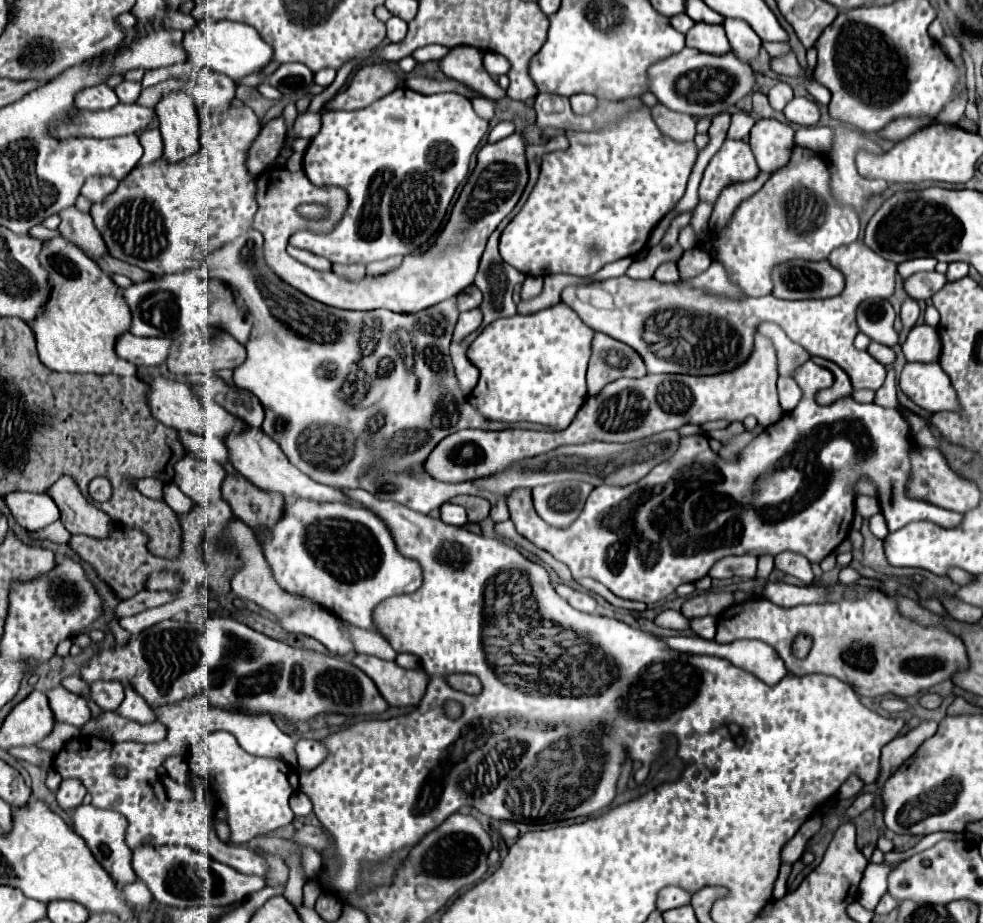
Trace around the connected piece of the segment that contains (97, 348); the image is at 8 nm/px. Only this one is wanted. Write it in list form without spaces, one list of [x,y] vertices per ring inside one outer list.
[[[56,236],[42,244],[38,254],[42,268],[48,272],[50,282],[50,296],[42,306],[42,312],[32,320],[32,330],[36,338],[36,350],[44,366],[54,372],[92,372],[92,374],[116,374],[116,376],[134,376],[136,366],[118,358],[114,352],[116,338],[130,328],[130,310],[120,298],[120,288],[106,276],[106,272],[88,258],[74,242]]]

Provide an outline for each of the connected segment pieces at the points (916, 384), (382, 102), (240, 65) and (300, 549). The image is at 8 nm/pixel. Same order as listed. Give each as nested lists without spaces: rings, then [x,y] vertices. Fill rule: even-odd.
[[[906,362],[900,374],[900,390],[916,404],[928,412],[956,412],[960,402],[956,390],[950,384],[950,378],[944,374],[938,362],[920,364]]]
[[[398,88],[362,110],[324,112],[320,132],[310,140],[302,160],[304,172],[308,168],[306,176],[316,186],[342,186],[350,196],[350,204],[332,234],[320,236],[300,230],[290,237],[289,244],[342,264],[368,264],[396,254],[406,256],[418,252],[440,230],[446,208],[460,182],[466,178],[470,156],[486,130],[488,122],[472,110],[468,98],[458,94],[424,96],[410,88]]]
[[[218,20],[208,26],[202,26],[202,22],[196,22],[192,30],[184,32],[182,46],[188,54],[188,60],[194,62],[194,66],[198,68],[208,66],[214,72],[226,74],[232,80],[240,80],[252,72],[258,72],[272,60],[272,48],[260,38],[260,34],[252,26],[232,22],[232,20]]]
[[[296,498],[286,502],[282,518],[266,530],[260,528],[256,538],[282,590],[310,598],[358,628],[374,630],[372,610],[378,602],[416,592],[422,584],[420,564],[400,556],[382,520],[354,504]]]

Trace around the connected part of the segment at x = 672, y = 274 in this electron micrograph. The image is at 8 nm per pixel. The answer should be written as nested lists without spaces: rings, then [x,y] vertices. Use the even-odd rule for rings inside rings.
[[[664,262],[656,268],[654,272],[654,278],[658,282],[678,282],[680,276],[678,276],[678,268],[676,268],[676,262]]]

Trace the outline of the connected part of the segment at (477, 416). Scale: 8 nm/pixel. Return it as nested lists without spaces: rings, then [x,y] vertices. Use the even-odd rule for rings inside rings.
[[[246,230],[244,234],[240,234],[238,238],[234,238],[232,242],[216,248],[214,252],[208,254],[206,258],[206,268],[210,272],[210,278],[214,280],[220,280],[224,282],[226,286],[242,286],[240,288],[240,294],[242,294],[242,300],[250,306],[250,312],[252,312],[252,332],[250,332],[250,338],[246,342],[246,350],[248,350],[248,358],[242,366],[234,368],[234,384],[238,388],[244,388],[244,390],[250,390],[252,394],[258,396],[258,400],[262,402],[264,406],[264,412],[266,412],[266,418],[262,422],[262,430],[266,434],[270,434],[270,438],[274,438],[282,452],[288,456],[288,460],[304,474],[308,474],[312,480],[320,482],[320,484],[326,484],[326,486],[332,486],[332,488],[362,488],[370,494],[374,494],[376,498],[380,500],[392,500],[392,502],[398,502],[398,504],[404,504],[416,512],[422,512],[422,514],[428,514],[436,508],[440,508],[444,502],[448,502],[450,498],[458,496],[458,494],[470,494],[470,496],[480,496],[480,498],[486,498],[490,504],[492,504],[492,520],[494,522],[504,522],[508,520],[508,506],[506,506],[506,498],[508,494],[514,490],[514,488],[534,488],[532,490],[532,496],[534,496],[534,508],[538,512],[538,516],[548,522],[550,526],[554,528],[566,528],[570,526],[570,522],[574,522],[588,498],[588,494],[592,492],[594,486],[600,486],[600,484],[610,484],[610,486],[628,486],[632,482],[638,482],[640,478],[644,478],[652,466],[664,462],[666,458],[670,458],[670,454],[674,454],[674,448],[678,448],[678,432],[660,432],[660,434],[652,434],[650,438],[642,438],[642,440],[634,440],[630,444],[606,444],[606,442],[588,442],[588,444],[582,444],[578,446],[578,456],[574,458],[574,454],[564,454],[564,452],[574,452],[572,446],[564,446],[564,448],[558,448],[558,450],[550,450],[546,454],[540,454],[540,456],[534,456],[530,458],[528,462],[528,472],[518,472],[518,474],[504,474],[504,490],[494,490],[494,482],[496,482],[496,476],[490,476],[490,478],[478,478],[478,480],[468,480],[468,482],[460,482],[460,484],[448,484],[448,482],[440,482],[440,480],[434,480],[426,474],[424,470],[424,460],[426,456],[430,454],[432,446],[438,444],[442,438],[462,430],[462,428],[482,428],[482,430],[502,430],[506,428],[504,422],[492,422],[488,418],[484,418],[474,406],[470,406],[470,402],[466,400],[466,396],[462,394],[460,390],[460,384],[456,380],[456,374],[454,374],[454,366],[452,366],[452,360],[450,360],[450,354],[448,354],[448,346],[450,346],[450,340],[452,340],[452,330],[456,326],[456,320],[458,320],[458,306],[456,306],[456,300],[454,298],[448,298],[444,302],[438,302],[436,306],[430,306],[422,312],[416,312],[416,314],[394,314],[394,312],[388,312],[388,310],[372,310],[372,312],[348,312],[348,310],[338,310],[338,308],[330,308],[326,304],[320,304],[312,298],[308,298],[306,294],[302,294],[300,290],[292,288],[290,284],[286,284],[284,280],[280,280],[272,270],[270,266],[266,264],[264,260],[264,246],[262,246],[262,234],[258,230]],[[326,424],[332,424],[332,426],[342,426],[344,430],[350,430],[354,434],[354,454],[352,458],[346,458],[346,462],[342,462],[342,466],[326,466],[326,442],[322,442],[322,446],[318,446],[318,442],[314,442],[314,438],[304,438],[300,440],[300,436],[304,434],[306,428],[314,428],[314,426],[326,426]]]

